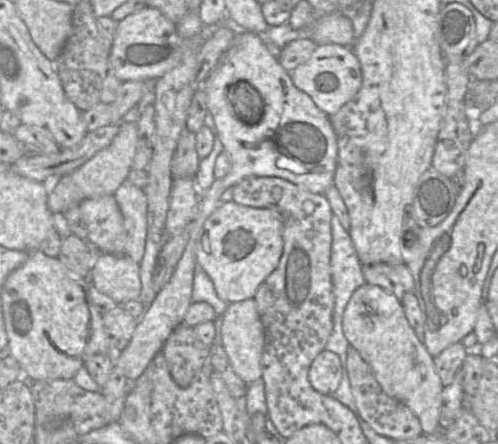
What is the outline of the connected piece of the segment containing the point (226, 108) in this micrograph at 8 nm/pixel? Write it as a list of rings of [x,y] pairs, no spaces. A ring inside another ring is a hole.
[[[237,29],[237,33],[218,64],[204,81],[207,94],[207,109],[214,123],[214,133],[230,159],[230,170],[212,185],[233,187],[250,176],[278,177],[315,194],[322,194],[333,185],[337,165],[337,136],[329,116],[321,111],[310,96],[299,90],[292,82],[290,73],[270,53],[257,33]],[[251,90],[256,91],[263,103],[260,119],[250,122],[240,109],[241,98]]]

